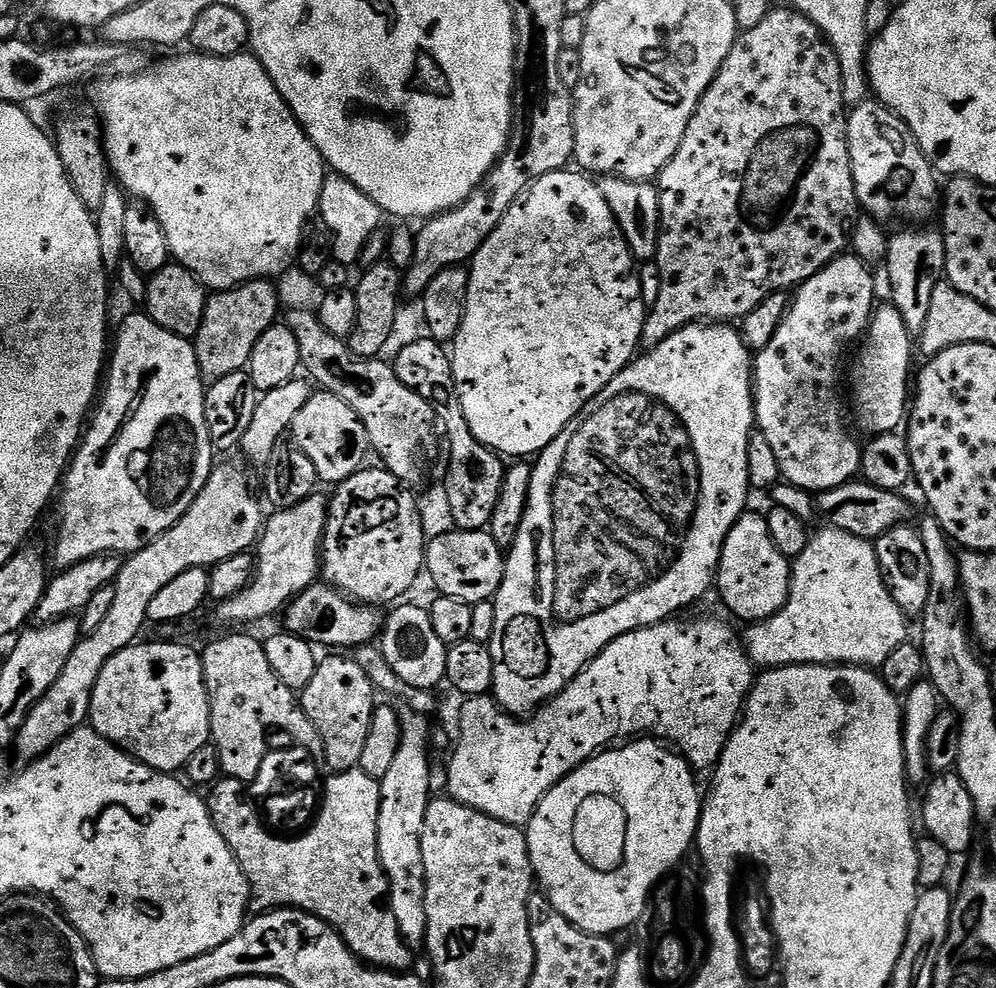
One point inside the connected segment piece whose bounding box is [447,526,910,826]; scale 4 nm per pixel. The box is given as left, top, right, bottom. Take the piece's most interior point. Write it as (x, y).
(686, 684)

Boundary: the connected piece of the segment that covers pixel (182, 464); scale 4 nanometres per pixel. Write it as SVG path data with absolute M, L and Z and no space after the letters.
M147 314L127 316L118 325L117 332L120 333L117 336L115 333L114 336L114 347L110 352L110 367L106 372L106 383L103 385L98 407L95 409L66 469L66 475L62 481L62 491L58 496L58 504L60 500L60 533L56 536L56 560L60 563L61 569L73 568L75 564L86 558L131 554L142 550L147 544L159 538L163 532L170 530L170 526L174 526L180 521L182 514L186 514L186 510L190 510L190 506L194 506L194 498L198 498L198 494L202 494L214 467L214 459L212 460L214 449L210 430L206 426L206 418L204 417L206 381L200 377L200 367L193 341L178 334L170 334L170 330L158 326L158 322L154 322Z

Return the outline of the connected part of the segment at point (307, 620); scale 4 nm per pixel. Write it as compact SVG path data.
M317 582L310 585L302 594L298 594L292 600L292 603L284 609L282 613L284 619L283 627L294 636L303 636L305 640L313 645L321 646L325 644L328 650L355 650L363 644L373 643L381 635L386 619L385 613L379 607L371 604L359 603L339 592L327 582Z

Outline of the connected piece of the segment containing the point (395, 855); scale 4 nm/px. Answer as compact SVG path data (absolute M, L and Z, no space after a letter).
M407 710L400 712L398 754L379 780L378 858L388 879L388 905L394 910L398 930L408 947L416 950L426 938L426 882L422 866L422 826L426 822L428 801L433 799L432 760L428 757L429 717Z

